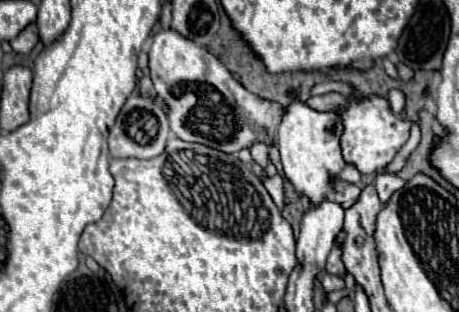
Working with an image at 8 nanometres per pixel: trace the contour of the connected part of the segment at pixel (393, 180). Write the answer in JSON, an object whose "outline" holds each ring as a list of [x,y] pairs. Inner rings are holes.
{"outline":[[[388,171],[376,173],[376,179],[374,179],[374,187],[376,187],[378,197],[380,197],[382,203],[386,203],[386,199],[390,199],[390,195],[392,195],[396,189],[404,187],[404,183],[406,183],[406,181],[404,181],[402,177],[398,177],[396,173],[388,173]]]}

